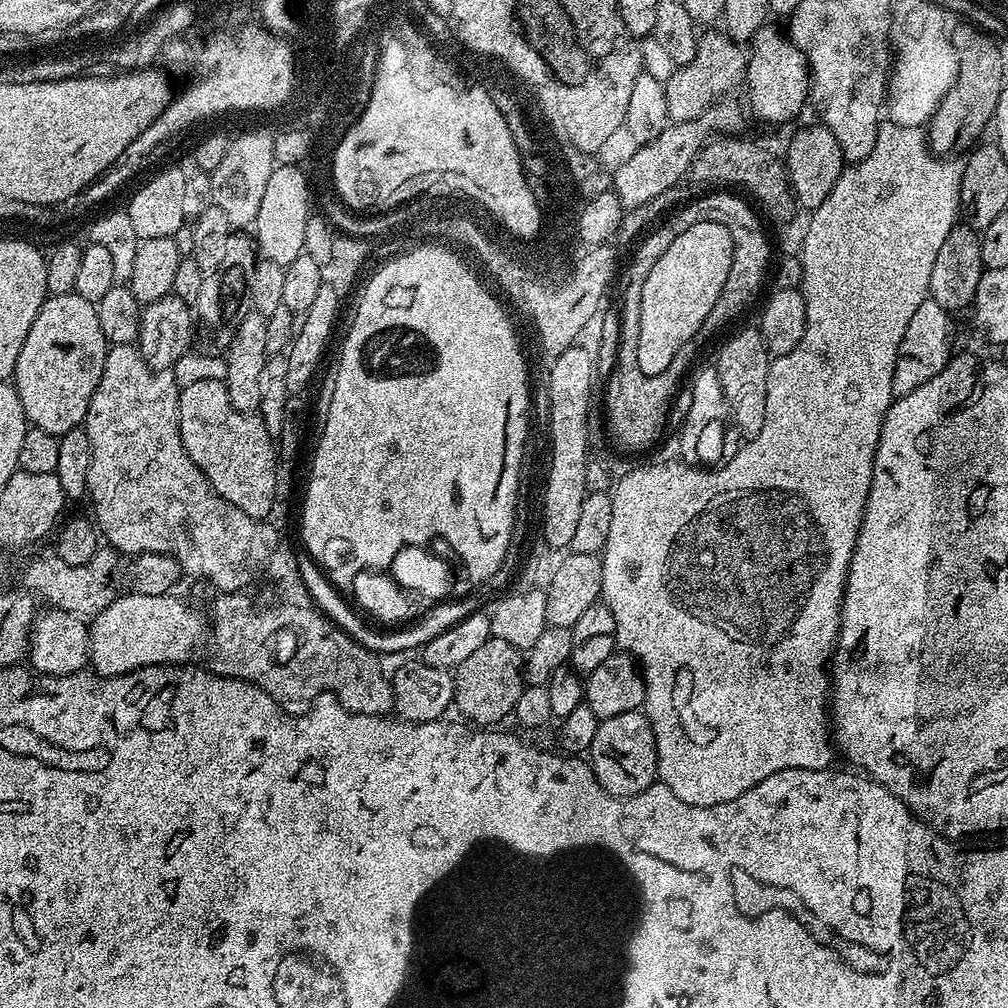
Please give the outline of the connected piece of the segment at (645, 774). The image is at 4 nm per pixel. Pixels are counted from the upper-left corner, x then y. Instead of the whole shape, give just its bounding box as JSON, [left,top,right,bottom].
[590,711,657,796]

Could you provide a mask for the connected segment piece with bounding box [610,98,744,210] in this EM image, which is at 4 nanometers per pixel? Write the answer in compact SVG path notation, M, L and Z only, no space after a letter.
M724 98L713 103L696 120L687 120L681 124L669 123L668 128L662 130L662 134L658 134L658 138L639 145L632 150L636 152L630 153L617 166L616 173L615 170L611 173L610 184L617 198L624 203L625 209L642 206L643 203L650 202L658 194L680 183L710 134L736 134L741 131L740 123L743 122L744 116L740 113L739 106L728 99L732 98Z

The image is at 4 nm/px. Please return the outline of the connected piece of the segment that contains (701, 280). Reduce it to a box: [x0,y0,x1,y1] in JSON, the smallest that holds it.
[638,222,731,376]

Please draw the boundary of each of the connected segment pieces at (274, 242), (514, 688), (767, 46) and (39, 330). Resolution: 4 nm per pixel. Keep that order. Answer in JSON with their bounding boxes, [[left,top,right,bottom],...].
[[254,164,310,266],[454,636,526,726],[747,26,810,124],[14,292,109,438]]

